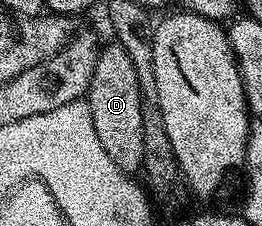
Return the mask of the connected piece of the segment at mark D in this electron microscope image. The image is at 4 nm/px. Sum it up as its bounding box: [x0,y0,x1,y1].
[87,41,143,173]

